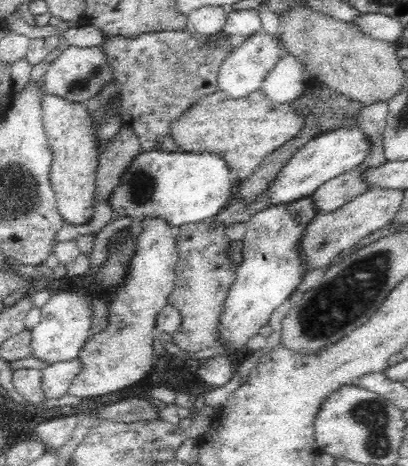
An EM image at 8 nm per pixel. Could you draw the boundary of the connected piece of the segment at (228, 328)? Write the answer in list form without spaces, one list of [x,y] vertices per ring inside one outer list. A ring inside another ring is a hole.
[[[308,196],[301,200],[271,205],[261,212],[255,212],[244,223],[246,232],[242,240],[243,261],[238,266],[235,283],[224,300],[218,327],[220,338],[217,341],[226,344],[227,350],[222,355],[207,358],[204,363],[198,364],[196,373],[203,382],[214,388],[225,386],[229,382],[236,370],[230,356],[241,350],[247,340],[257,335],[259,329],[269,323],[273,310],[289,300],[303,281],[308,268],[300,256],[299,240],[307,224],[318,213],[313,197]]]

